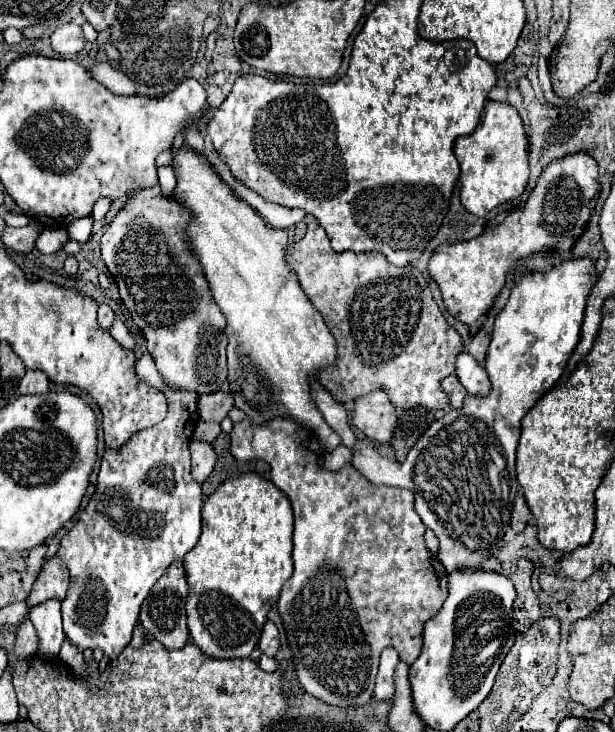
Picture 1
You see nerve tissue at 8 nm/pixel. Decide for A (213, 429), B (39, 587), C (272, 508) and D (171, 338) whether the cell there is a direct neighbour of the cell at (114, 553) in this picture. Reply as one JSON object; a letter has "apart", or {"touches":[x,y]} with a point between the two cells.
{"A":{"touches":[194,428]},"B":{"touches":[69,574]},"C":{"touches":[200,532]},"D":{"touches":[166,381]}}

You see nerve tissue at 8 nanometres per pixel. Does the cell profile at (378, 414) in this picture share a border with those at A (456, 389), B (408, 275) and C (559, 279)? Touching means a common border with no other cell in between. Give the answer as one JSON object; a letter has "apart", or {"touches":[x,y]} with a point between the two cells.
{"A":"apart","B":{"touches":[390,403]},"C":{"touches":[367,438]}}

